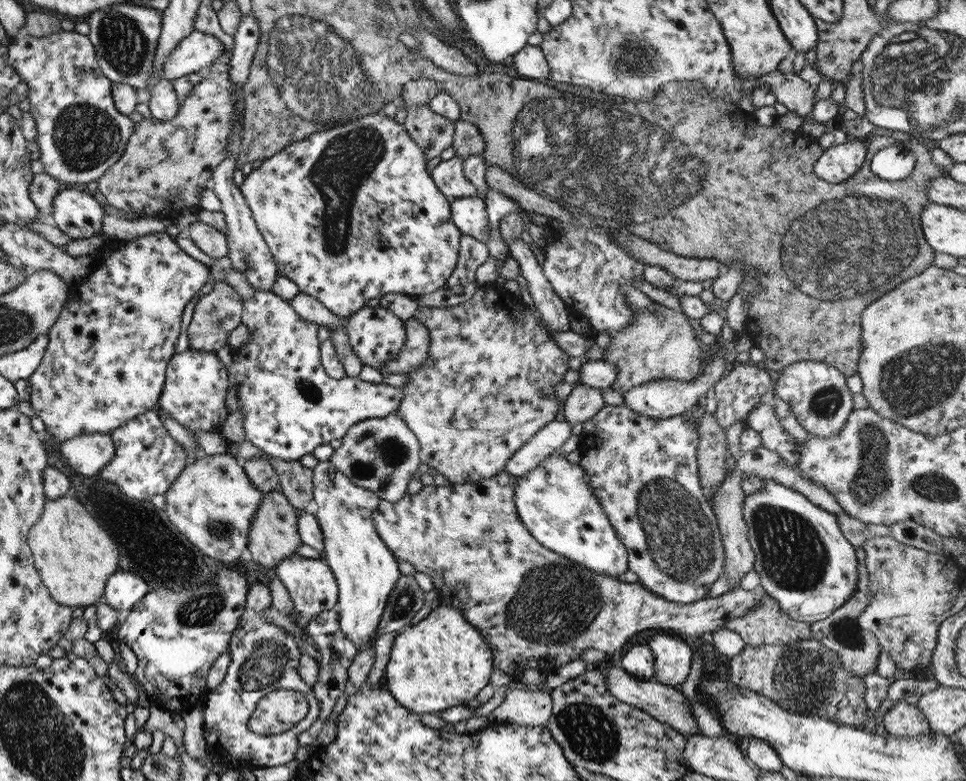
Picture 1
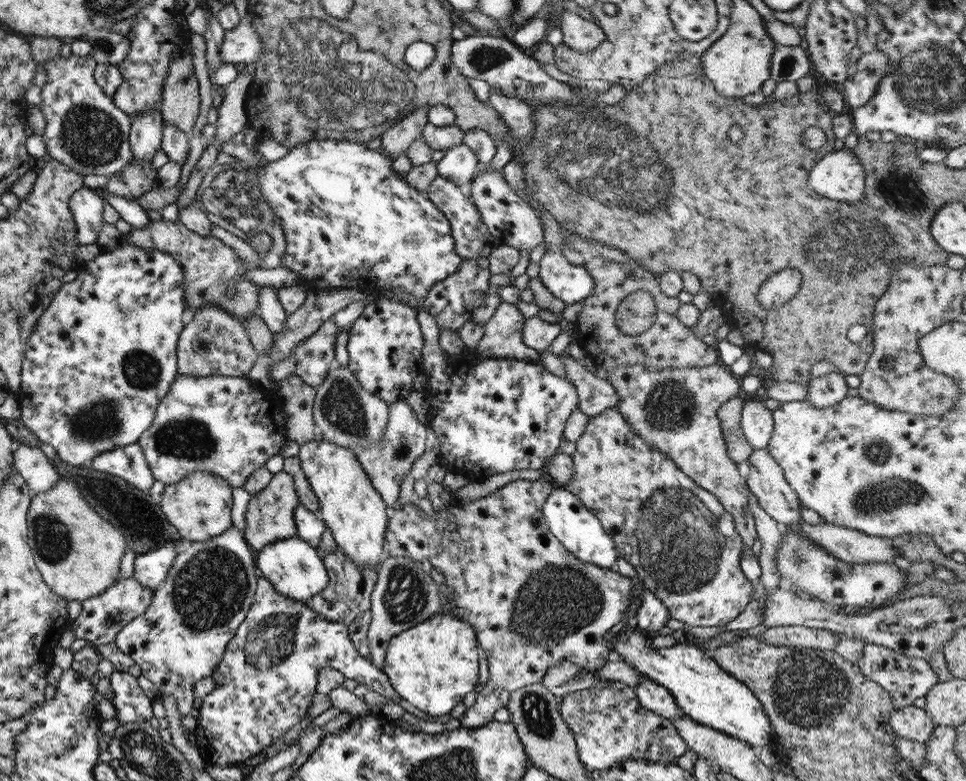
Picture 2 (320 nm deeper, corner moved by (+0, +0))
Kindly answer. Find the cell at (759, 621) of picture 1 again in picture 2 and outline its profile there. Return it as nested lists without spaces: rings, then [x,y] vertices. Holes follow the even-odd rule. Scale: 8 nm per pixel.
[[[779,625],[766,628],[760,641],[771,646],[814,649],[821,652],[833,651],[833,647],[839,643],[839,635],[805,625]]]

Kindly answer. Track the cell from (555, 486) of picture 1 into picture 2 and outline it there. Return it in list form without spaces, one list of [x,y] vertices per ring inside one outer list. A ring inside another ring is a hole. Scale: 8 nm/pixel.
[[[553,486],[548,499],[541,507],[541,512],[549,532],[575,558],[606,569],[616,561],[617,552],[614,542],[605,534],[597,517],[593,516],[593,513],[589,512],[574,494],[567,492],[562,486]]]

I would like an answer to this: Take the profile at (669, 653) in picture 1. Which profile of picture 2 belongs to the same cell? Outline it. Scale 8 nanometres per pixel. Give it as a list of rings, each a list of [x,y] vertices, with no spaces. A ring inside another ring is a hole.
[[[645,588],[639,594],[639,607],[633,622],[635,629],[650,637],[668,632],[663,625],[668,617],[666,606]]]

